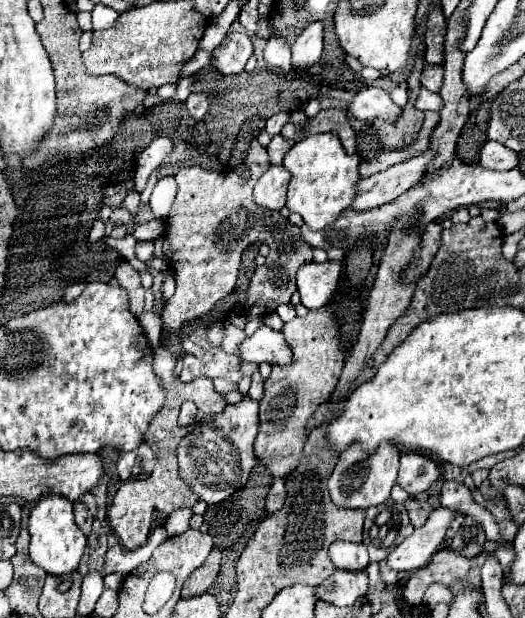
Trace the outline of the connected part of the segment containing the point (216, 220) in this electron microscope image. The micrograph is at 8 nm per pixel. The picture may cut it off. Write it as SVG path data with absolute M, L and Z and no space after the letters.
M257 139L251 141L243 165L247 167L245 173L181 167L175 175L179 193L165 221L165 239L173 251L169 267L177 279L177 291L167 299L161 313L167 333L175 333L185 321L205 315L219 299L233 291L241 253L253 243L269 245L271 255L267 255L267 263L253 273L245 305L247 319L273 313L281 303L289 303L289 297L297 291L297 269L313 261L313 247L301 237L301 231L279 211L257 207L251 197L255 183L271 167L267 151Z

